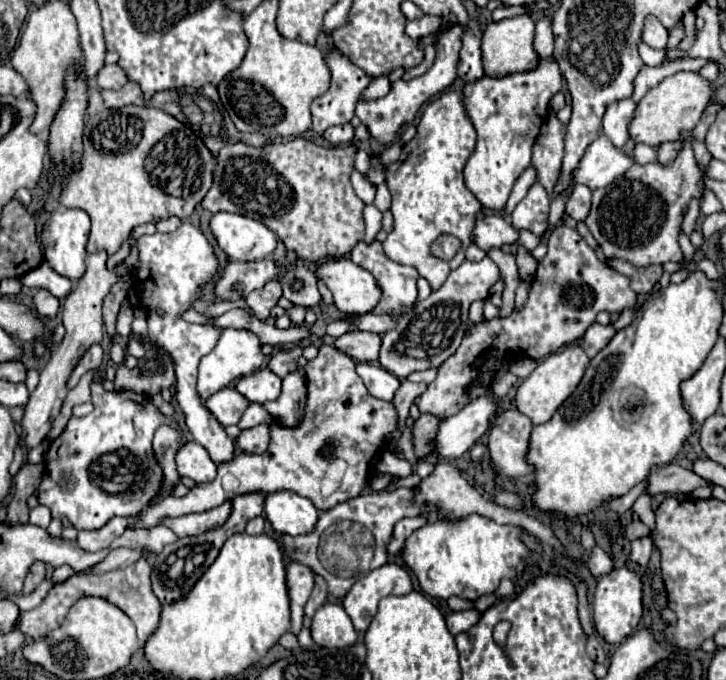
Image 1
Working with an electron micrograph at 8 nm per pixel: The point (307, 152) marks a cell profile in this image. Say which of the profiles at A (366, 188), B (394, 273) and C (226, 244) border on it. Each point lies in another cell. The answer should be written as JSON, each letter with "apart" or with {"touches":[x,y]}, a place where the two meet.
{"A":{"touches":[354,189]},"B":{"touches":[354,247]},"C":{"touches":[250,218]}}

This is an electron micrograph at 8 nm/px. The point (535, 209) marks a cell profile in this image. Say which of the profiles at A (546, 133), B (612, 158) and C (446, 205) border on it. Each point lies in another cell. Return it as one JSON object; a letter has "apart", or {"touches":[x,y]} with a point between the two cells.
{"A":{"touches":[544,188]},"B":"apart","C":"apart"}

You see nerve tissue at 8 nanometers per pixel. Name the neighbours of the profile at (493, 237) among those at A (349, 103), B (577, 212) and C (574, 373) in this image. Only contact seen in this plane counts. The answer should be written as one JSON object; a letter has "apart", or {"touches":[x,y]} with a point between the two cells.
{"A":"apart","B":"apart","C":"apart"}

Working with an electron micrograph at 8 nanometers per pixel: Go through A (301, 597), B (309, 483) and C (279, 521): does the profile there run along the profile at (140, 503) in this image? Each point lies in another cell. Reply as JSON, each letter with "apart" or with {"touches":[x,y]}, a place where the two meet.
{"A":"apart","B":{"touches":[142,511]},"C":"apart"}

